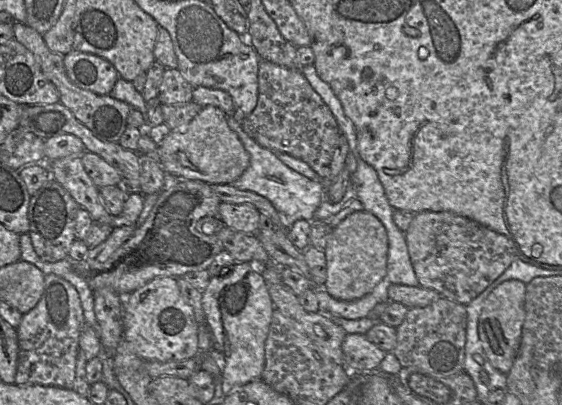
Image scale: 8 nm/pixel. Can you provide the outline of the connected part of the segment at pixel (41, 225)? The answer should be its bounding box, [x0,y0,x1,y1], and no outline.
[28,177,79,262]

